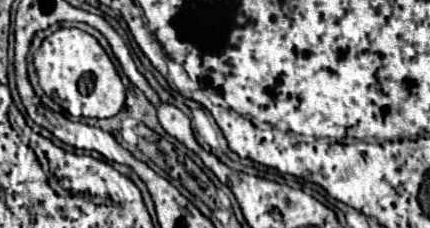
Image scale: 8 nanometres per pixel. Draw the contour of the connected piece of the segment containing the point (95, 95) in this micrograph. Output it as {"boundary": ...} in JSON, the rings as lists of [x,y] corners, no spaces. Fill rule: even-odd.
{"boundary":[[[64,27],[46,37],[34,55],[34,67],[44,93],[74,117],[106,119],[124,107],[126,91],[116,67],[100,43],[80,29]]]}

